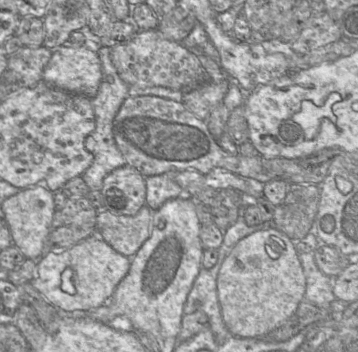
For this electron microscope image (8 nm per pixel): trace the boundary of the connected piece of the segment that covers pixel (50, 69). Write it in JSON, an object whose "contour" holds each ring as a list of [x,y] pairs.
{"contour":[[[66,42],[51,51],[51,58],[43,70],[43,80],[67,92],[94,97],[102,79],[102,65],[96,47],[73,47]]]}

